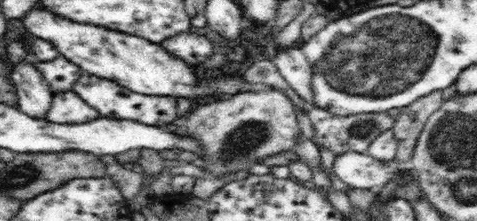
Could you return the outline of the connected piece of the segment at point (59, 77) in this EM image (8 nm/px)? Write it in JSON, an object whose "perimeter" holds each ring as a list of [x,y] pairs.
{"perimeter":[[[61,55],[49,62],[38,62],[35,67],[41,71],[41,76],[45,77],[49,90],[54,95],[59,92],[71,91],[83,72],[77,64]]]}

